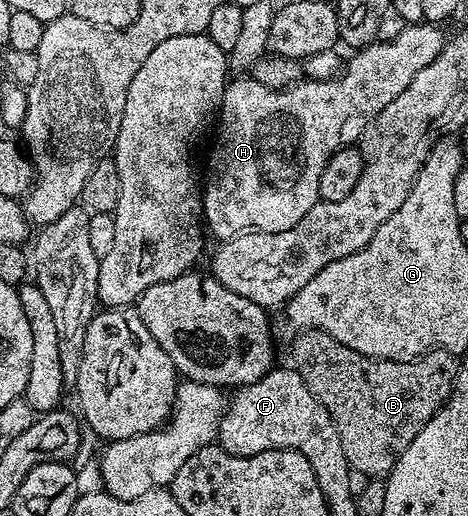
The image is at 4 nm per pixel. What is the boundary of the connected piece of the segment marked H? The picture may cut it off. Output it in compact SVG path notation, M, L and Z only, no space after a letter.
M436 24L405 25L404 30L398 32L398 36L394 36L394 40L370 44L355 51L351 55L353 58L349 62L347 59L346 65L335 76L301 80L292 86L285 86L282 90L268 90L266 84L258 84L250 76L233 77L225 85L224 94L220 98L218 107L220 123L216 126L216 139L212 142L212 151L208 154L208 171L205 174L203 171L202 174L202 218L206 223L207 233L211 237L213 234L216 240L227 240L238 234L254 230L286 232L290 228L294 228L294 224L298 224L298 220L302 220L302 216L306 216L306 212L310 212L310 208L314 208L314 204L320 201L318 180L322 178L322 168L326 166L326 160L330 160L330 156L334 152L338 152L341 146L359 143L360 138L364 135L364 129L378 116L378 112L382 112L382 108L386 108L386 104L390 104L390 100L394 100L399 94L406 92L410 80L414 80L414 76L418 76L418 72L422 72L422 68L426 68L426 64L433 62L442 53L446 45L446 37L444 38L440 29L441 27Z

